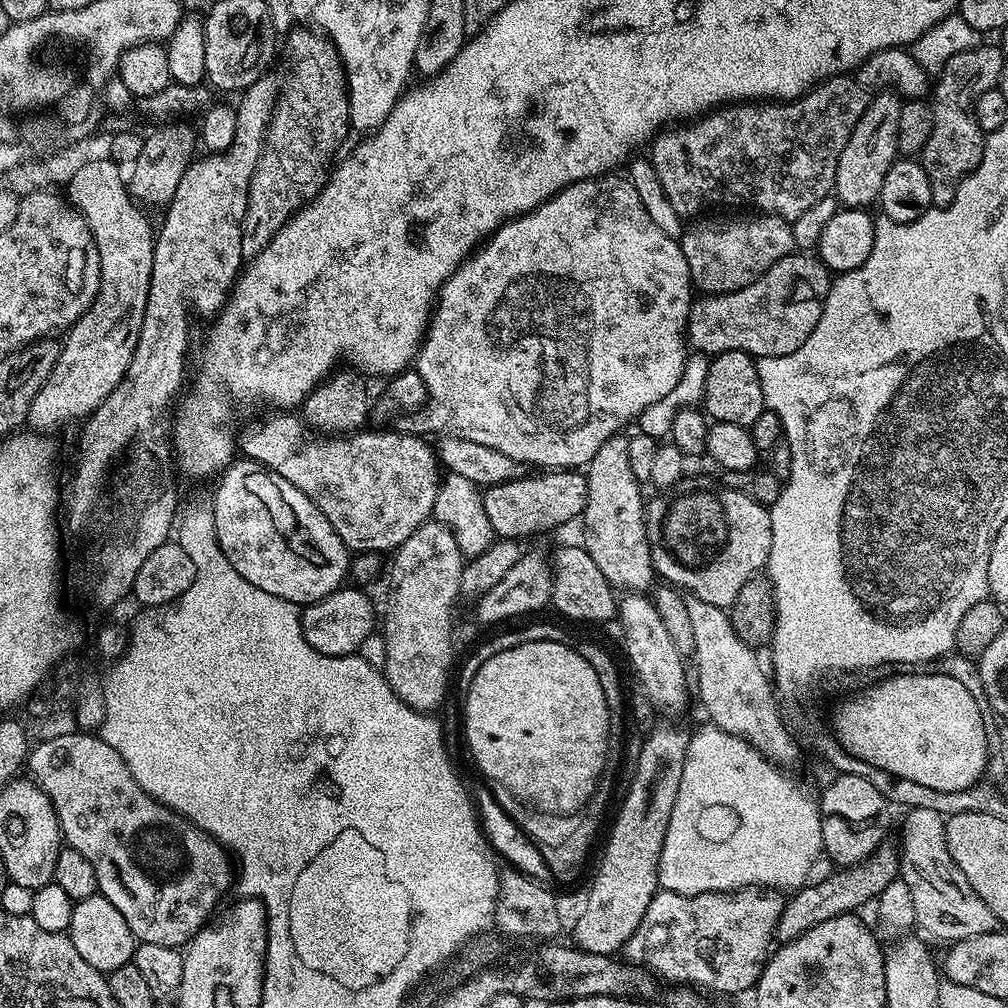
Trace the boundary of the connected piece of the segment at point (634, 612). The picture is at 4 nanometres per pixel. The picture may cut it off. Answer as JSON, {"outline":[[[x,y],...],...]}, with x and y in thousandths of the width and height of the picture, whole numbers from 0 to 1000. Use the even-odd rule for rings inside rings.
{"outline":[[[623,589],[614,596],[613,616],[619,622],[619,647],[627,654],[627,663],[631,666],[634,682],[639,683],[652,707],[667,712],[683,698],[683,681],[685,685],[685,667],[679,664],[680,652],[675,650],[669,633],[657,621],[657,613],[648,601],[646,594],[639,589]]]}

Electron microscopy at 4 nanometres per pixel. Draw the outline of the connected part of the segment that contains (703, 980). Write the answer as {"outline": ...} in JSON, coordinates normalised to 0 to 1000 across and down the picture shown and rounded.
{"outline":[[[765,881],[691,889],[652,883],[645,899],[641,899],[641,907],[637,907],[637,915],[633,915],[633,923],[618,938],[618,951],[664,972],[667,978],[719,984],[722,988],[749,981],[768,940],[778,895],[779,890]]]}

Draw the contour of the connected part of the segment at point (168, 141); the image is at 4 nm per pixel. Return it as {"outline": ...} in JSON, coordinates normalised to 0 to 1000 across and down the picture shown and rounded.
{"outline":[[[187,121],[165,123],[151,129],[145,135],[141,151],[136,159],[129,164],[125,175],[125,186],[132,198],[140,203],[159,202],[166,204],[173,196],[173,188],[177,188],[177,181],[181,181],[181,173],[192,158],[190,150],[196,147],[196,131]]]}

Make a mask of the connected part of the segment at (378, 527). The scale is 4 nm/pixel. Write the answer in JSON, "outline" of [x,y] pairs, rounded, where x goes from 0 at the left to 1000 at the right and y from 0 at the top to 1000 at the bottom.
{"outline":[[[274,407],[269,411],[237,434],[237,447],[296,482],[323,510],[335,534],[350,549],[388,549],[415,522],[425,519],[437,485],[438,464],[424,436],[400,427],[358,427],[322,435],[289,408]]]}

